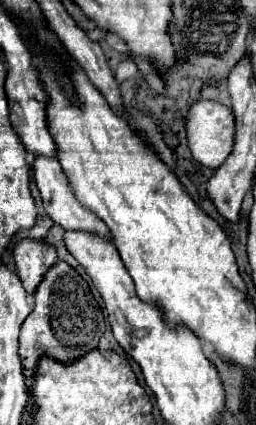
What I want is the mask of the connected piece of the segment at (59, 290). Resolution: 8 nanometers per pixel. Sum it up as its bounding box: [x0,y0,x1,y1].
[19,261,105,389]

